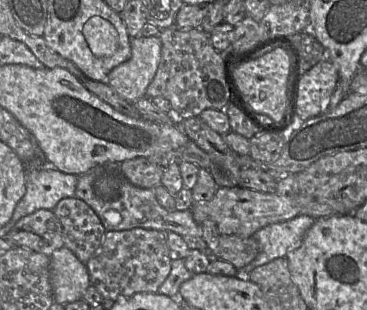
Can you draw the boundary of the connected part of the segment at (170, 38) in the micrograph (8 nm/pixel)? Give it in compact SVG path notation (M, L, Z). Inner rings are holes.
M173 26L163 29L159 37L162 43L161 60L157 73L147 88L145 97L163 97L167 99L172 106L172 114L178 120L199 117L201 112L206 109L226 112L227 106L231 105L226 73L227 58L225 53L219 53L213 47L209 35L201 29L182 30Z

